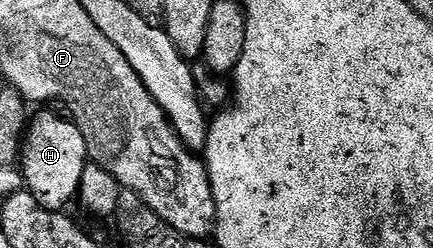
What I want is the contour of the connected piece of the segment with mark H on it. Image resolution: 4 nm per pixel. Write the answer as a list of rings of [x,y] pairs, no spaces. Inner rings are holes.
[[[41,112],[34,120],[32,117],[23,137],[19,157],[19,169],[25,179],[24,187],[33,195],[37,205],[52,212],[65,212],[68,204],[78,199],[83,170],[89,160],[83,134],[72,119],[62,116]]]

